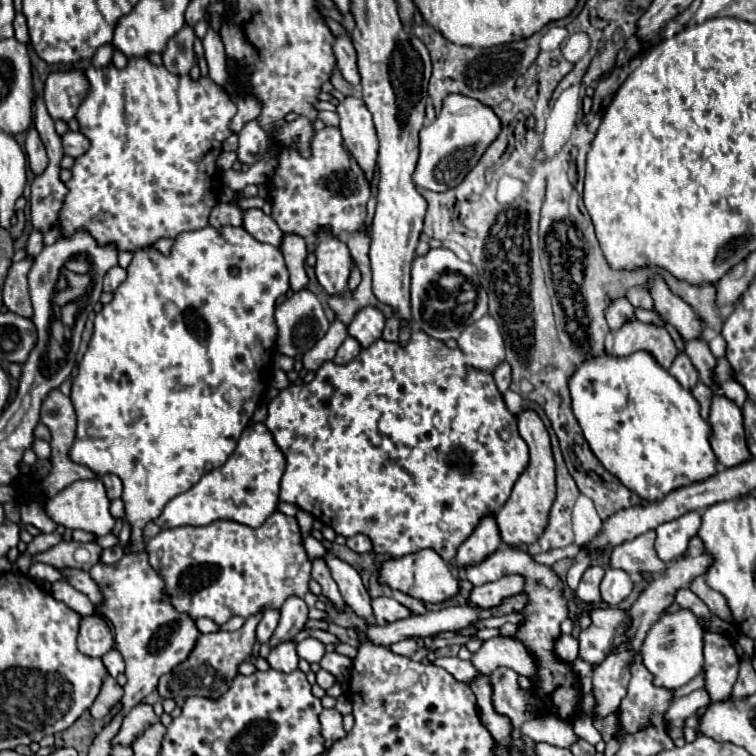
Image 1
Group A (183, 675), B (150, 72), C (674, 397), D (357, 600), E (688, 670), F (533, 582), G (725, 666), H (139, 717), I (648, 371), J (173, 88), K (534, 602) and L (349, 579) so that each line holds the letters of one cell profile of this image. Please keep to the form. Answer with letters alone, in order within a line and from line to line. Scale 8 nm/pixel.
A
B J
C I
D L
E
F K
G
H

